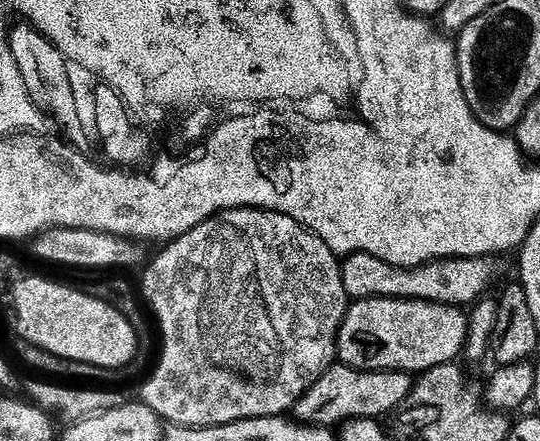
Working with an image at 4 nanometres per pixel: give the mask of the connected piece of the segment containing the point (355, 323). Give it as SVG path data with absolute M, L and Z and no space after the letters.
M372 297L366 301L353 301L345 312L337 336L337 355L340 364L349 365L362 373L420 375L428 369L456 362L462 356L468 334L469 318L464 308L440 305L434 301L404 301L394 297Z

